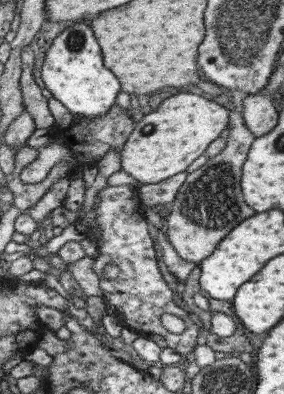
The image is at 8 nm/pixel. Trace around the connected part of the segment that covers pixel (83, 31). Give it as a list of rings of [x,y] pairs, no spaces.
[[[67,22],[67,26],[60,31],[46,50],[41,67],[41,78],[53,97],[63,103],[74,116],[81,118],[99,118],[107,114],[107,111],[115,104],[117,93],[120,93],[120,83],[112,75],[112,71],[108,71],[102,65],[102,51],[94,39],[92,29],[86,23]]]

